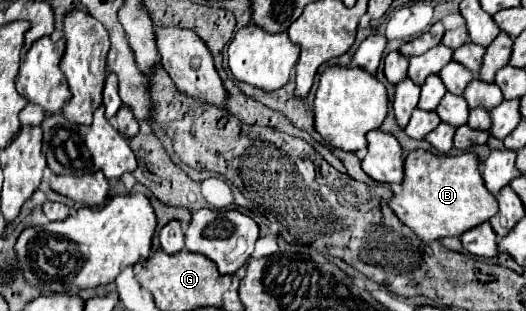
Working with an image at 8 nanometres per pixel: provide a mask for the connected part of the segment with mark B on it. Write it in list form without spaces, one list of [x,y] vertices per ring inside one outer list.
[[[414,150],[404,160],[402,194],[392,196],[390,206],[396,216],[424,242],[444,236],[462,236],[466,230],[490,220],[498,210],[498,200],[480,178],[480,160],[472,152],[440,156],[428,150]]]

